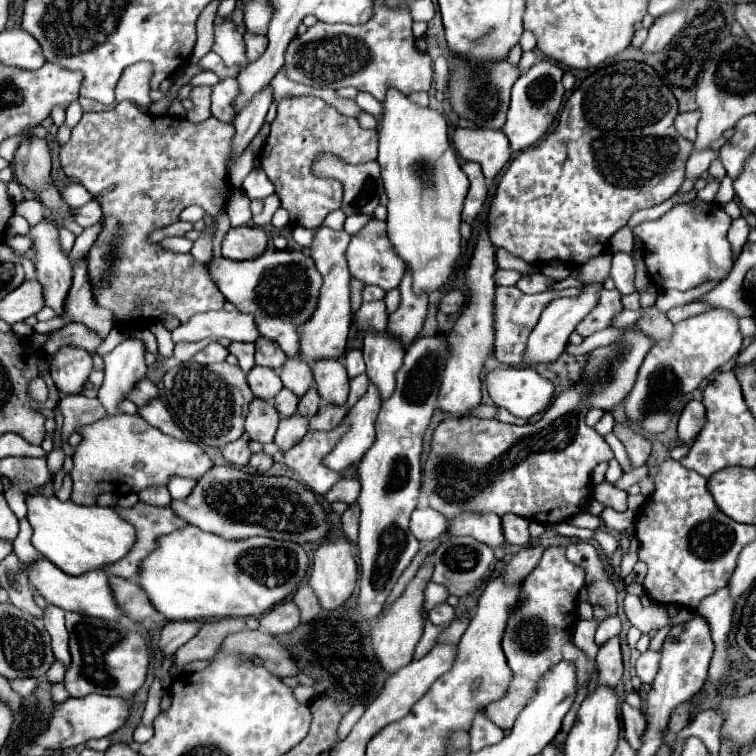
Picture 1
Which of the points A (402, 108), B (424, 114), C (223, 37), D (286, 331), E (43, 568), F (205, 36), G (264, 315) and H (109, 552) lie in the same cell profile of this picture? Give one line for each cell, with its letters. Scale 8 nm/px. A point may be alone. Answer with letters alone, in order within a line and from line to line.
A B
C
D G
E
F
H

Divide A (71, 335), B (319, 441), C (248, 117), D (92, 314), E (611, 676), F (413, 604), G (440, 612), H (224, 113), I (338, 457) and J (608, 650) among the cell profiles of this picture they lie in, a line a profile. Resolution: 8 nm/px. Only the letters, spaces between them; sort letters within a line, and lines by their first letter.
A
B
C
D
E J
F
G
H
I

